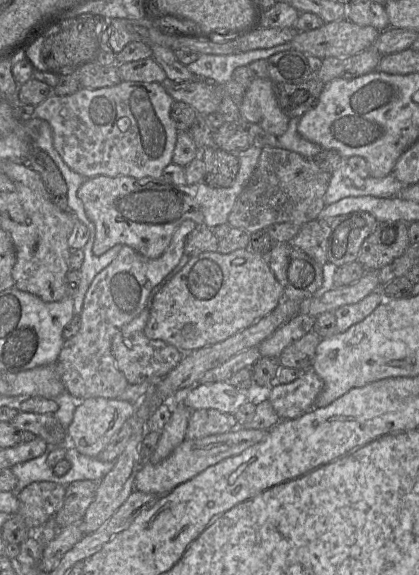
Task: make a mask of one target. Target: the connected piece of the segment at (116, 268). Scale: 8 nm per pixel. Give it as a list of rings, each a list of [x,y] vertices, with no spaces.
[[[190,219],[183,221],[174,233],[169,246],[156,259],[147,258],[133,248],[123,245],[118,256],[96,275],[85,295],[80,314],[80,329],[75,336],[64,341],[56,362],[57,374],[63,382],[66,391],[71,395],[78,399],[93,397],[118,398],[125,391],[129,383],[116,365],[116,360],[111,350],[112,340],[124,325],[131,322],[141,313],[147,305],[152,289],[178,265],[184,254],[185,241],[196,225]]]

